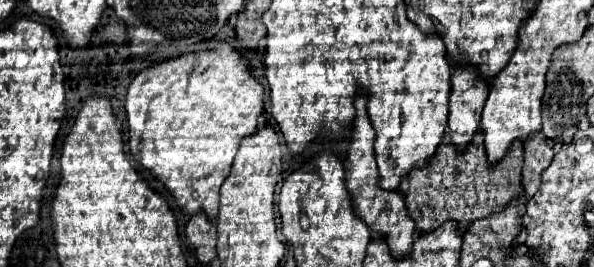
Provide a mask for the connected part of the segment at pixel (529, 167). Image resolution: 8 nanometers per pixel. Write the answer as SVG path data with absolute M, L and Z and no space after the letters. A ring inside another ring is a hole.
M535 134L525 144L525 164L523 164L523 188L531 198L541 186L541 172L551 164L555 156L555 144L545 144L541 134Z

